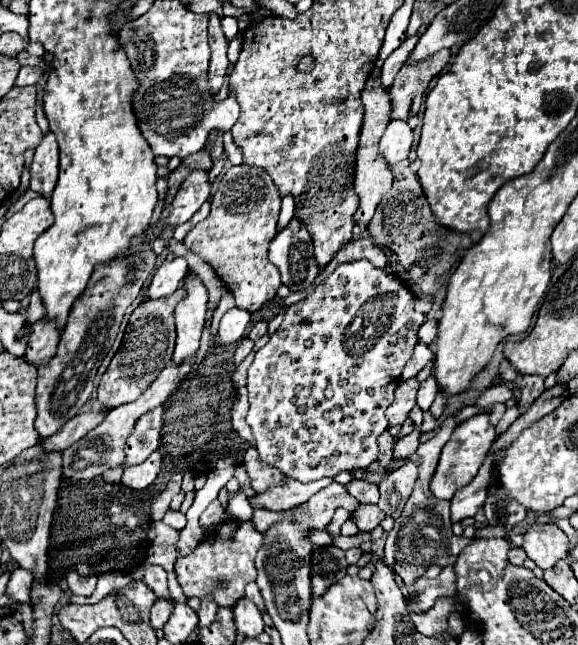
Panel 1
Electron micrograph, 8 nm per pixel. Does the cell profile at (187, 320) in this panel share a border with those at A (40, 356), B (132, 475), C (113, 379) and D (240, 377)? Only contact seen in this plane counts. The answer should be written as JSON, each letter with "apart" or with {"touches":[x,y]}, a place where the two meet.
{"A":"apart","B":"apart","C":{"touches":[174,321]},"D":"apart"}

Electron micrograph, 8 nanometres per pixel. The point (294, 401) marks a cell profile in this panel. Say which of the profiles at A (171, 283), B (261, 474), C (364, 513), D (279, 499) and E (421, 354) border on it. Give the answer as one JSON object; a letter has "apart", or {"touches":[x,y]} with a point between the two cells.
{"A":"apart","B":{"touches":[268,463]},"C":"apart","D":{"touches":[308,481]},"E":{"touches":[408,361]}}

